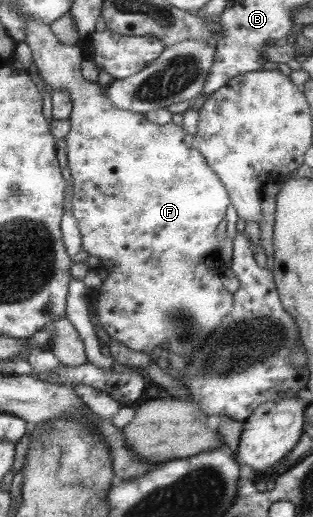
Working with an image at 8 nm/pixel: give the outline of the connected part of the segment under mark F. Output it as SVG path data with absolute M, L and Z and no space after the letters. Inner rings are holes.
M29 17L29 21L27 21L27 40L25 41L32 48L34 62L40 76L53 87L53 91L57 91L57 89L67 91L71 95L71 101L73 101L73 112L70 116L71 129L65 136L67 167L73 181L72 214L81 234L81 250L99 258L101 269L105 269L109 273L109 277L103 281L101 287L93 291L88 298L88 302L91 303L91 310L88 310L88 312L93 312L89 313L90 323L92 325L94 322L99 323L110 339L118 341L119 344L121 342L131 350L148 354L155 346L162 346L164 354L172 351L183 358L187 358L187 354L193 353L193 351L197 351L197 347L203 346L203 341L210 337L215 328L220 326L222 319L234 306L232 294L227 294L223 290L223 286L219 288L219 278L217 278L219 274L213 274L214 271L209 270L211 262L215 258L220 258L219 254L215 252L215 246L217 246L215 228L221 222L221 218L225 216L225 208L229 206L230 198L227 198L228 192L225 192L225 185L206 163L202 153L198 150L193 135L187 133L180 126L176 126L172 121L167 122L167 124L153 124L153 122L146 120L145 114L115 108L111 100L107 98L104 88L97 87L96 82L87 81L82 74L86 53L78 43L73 45L64 44L53 32L52 25L43 23L39 19L33 19L33 17Z

